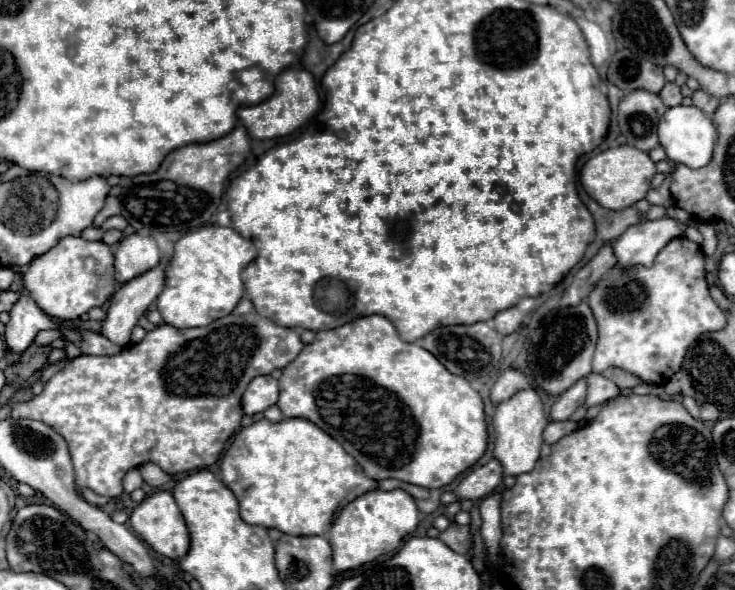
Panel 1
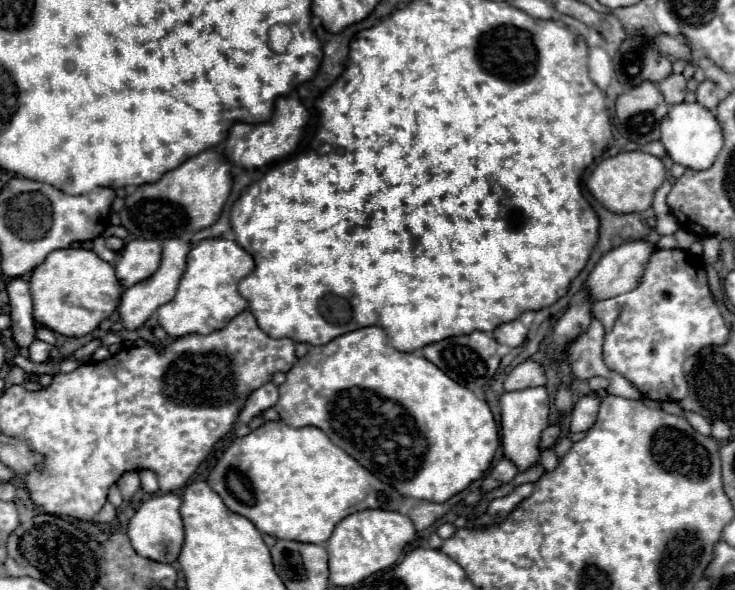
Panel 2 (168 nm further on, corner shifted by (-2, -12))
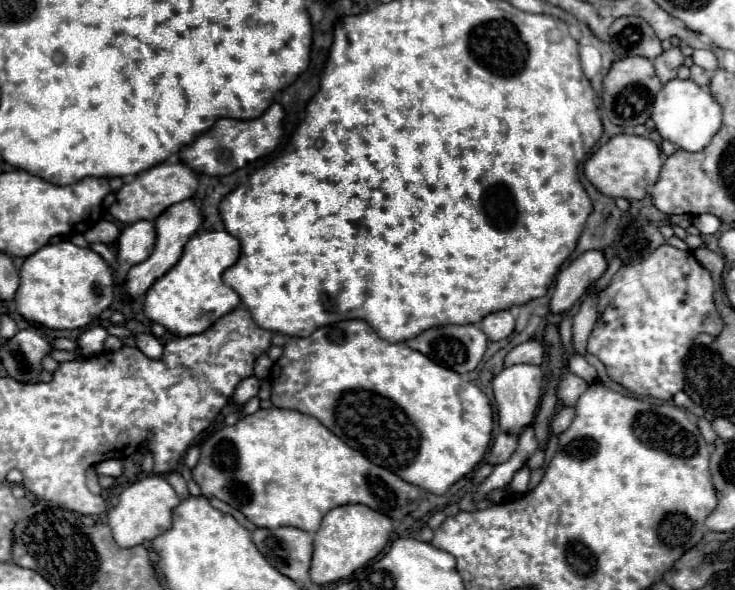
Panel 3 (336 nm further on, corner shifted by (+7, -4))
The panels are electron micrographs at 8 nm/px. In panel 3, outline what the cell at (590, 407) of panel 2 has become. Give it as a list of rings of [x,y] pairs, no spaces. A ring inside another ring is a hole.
[[[561,408],[561,410],[551,418],[551,432],[553,432],[553,434],[565,432],[565,430],[569,428],[573,416],[575,416],[573,408]]]

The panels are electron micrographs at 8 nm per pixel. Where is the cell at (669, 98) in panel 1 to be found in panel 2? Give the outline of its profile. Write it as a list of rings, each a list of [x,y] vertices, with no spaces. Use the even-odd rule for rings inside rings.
[[[672,74],[668,76],[666,80],[662,80],[658,84],[660,88],[660,94],[664,96],[664,100],[670,104],[670,106],[676,106],[676,104],[682,104],[684,102],[684,94],[686,94],[686,80],[682,74]]]

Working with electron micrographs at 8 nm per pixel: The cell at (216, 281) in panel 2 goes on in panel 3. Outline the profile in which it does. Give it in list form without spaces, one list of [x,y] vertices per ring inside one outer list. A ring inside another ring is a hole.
[[[201,230],[185,244],[181,260],[145,294],[145,316],[151,322],[165,326],[169,332],[177,336],[191,336],[207,330],[225,314],[233,312],[239,306],[239,296],[235,290],[223,284],[221,274],[235,264],[241,254],[239,240],[229,232],[215,232],[215,230]]]

